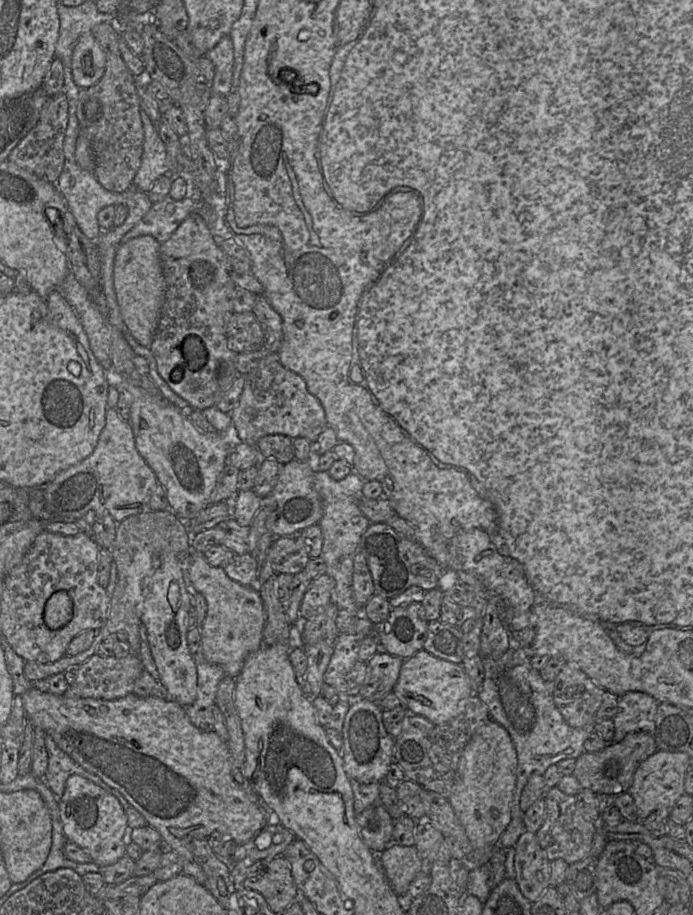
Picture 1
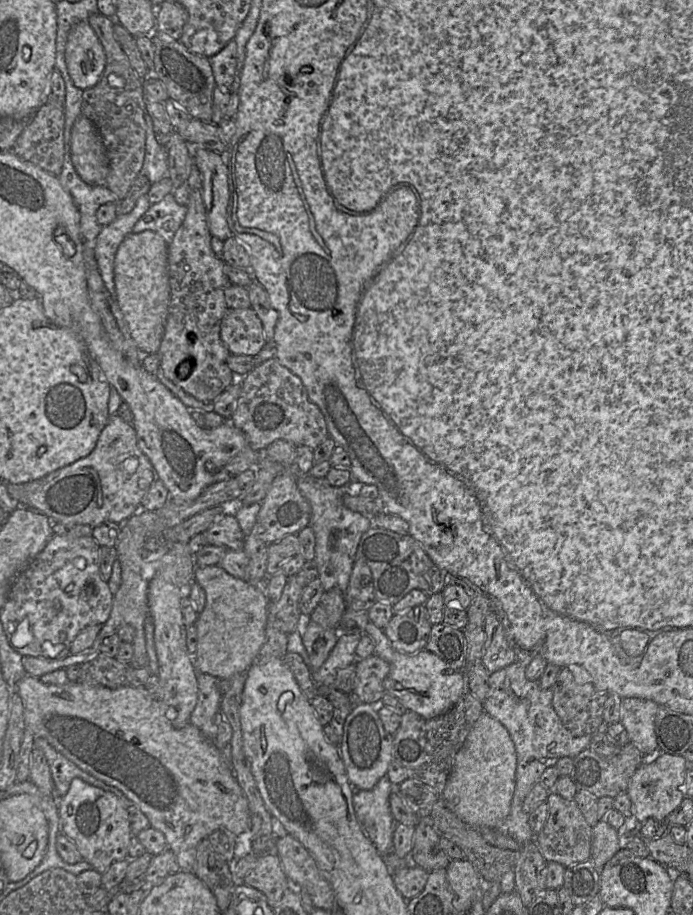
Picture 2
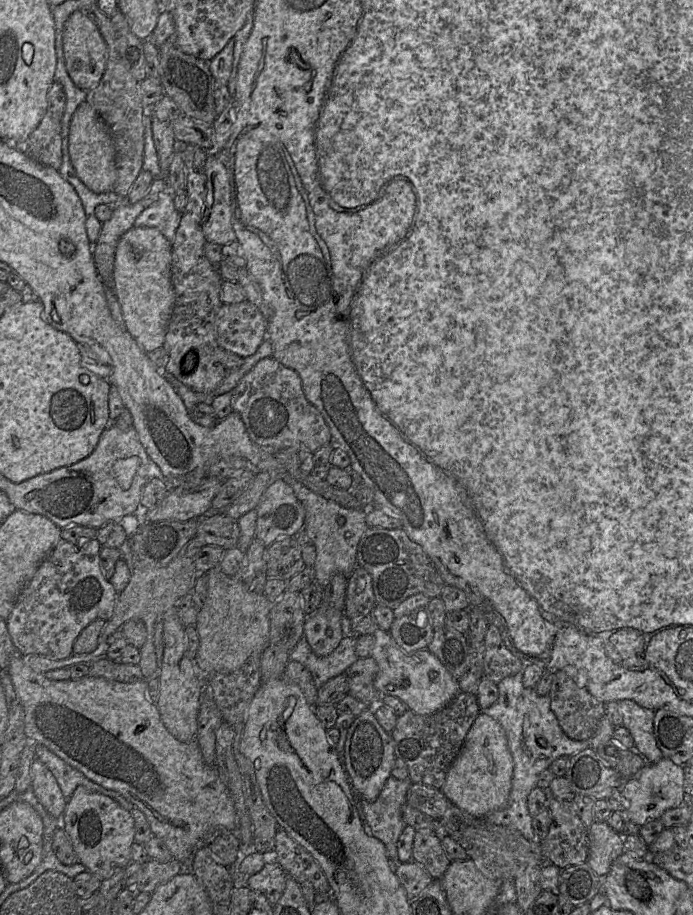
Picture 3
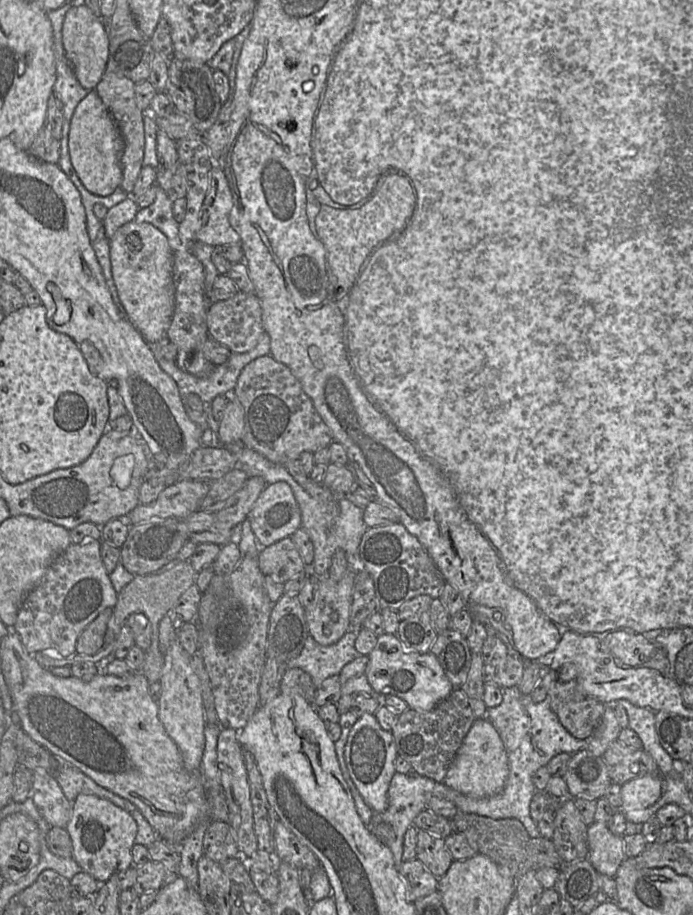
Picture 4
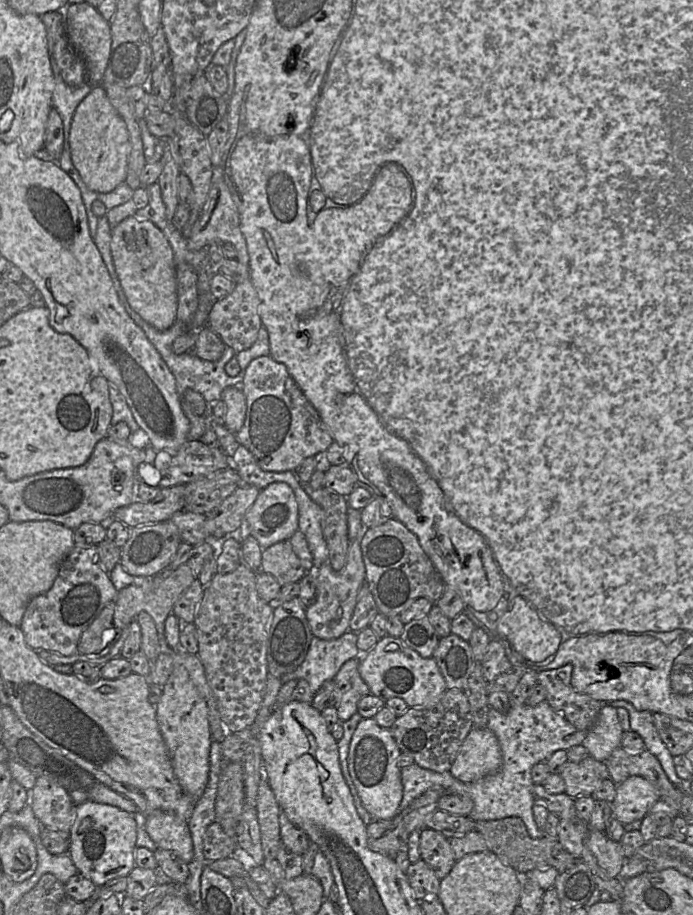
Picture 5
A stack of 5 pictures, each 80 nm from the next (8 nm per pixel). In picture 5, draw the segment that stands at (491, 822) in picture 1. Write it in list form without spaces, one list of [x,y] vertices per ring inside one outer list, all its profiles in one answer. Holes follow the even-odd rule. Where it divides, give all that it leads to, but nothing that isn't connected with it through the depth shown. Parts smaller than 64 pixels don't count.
[[[472,727],[450,768],[451,775],[464,783],[496,773],[502,754],[496,735],[487,727]]]

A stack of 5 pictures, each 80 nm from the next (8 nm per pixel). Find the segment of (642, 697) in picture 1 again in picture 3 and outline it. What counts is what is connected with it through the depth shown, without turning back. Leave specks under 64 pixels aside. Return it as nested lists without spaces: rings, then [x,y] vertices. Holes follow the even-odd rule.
[[[633,700],[618,701],[619,710],[623,716],[623,725],[631,733],[634,749],[643,756],[648,763],[660,761],[664,755],[657,746],[654,737],[655,711],[645,708]]]

